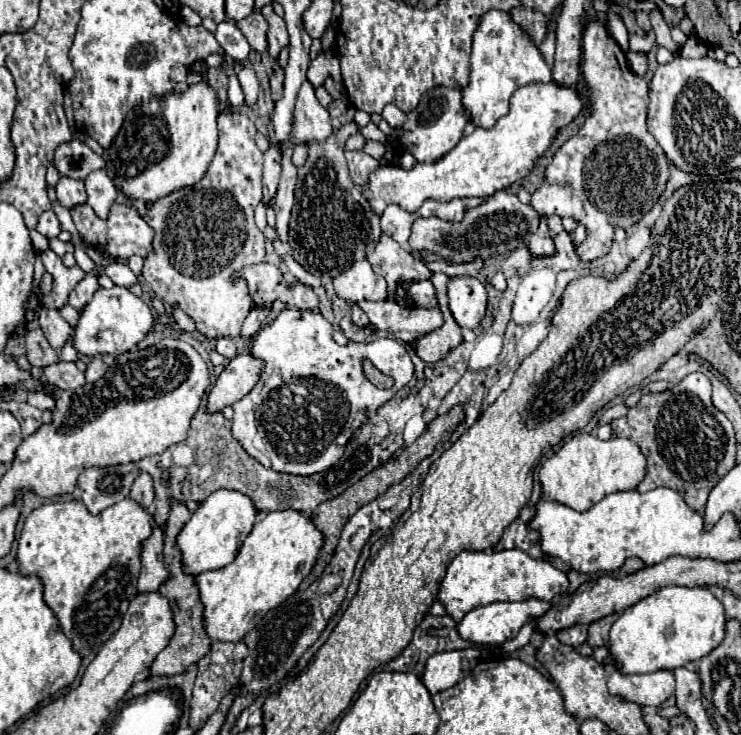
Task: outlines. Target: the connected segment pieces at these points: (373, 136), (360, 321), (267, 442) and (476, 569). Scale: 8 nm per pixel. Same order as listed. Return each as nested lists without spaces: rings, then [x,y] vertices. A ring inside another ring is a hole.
[[[368,124],[368,126],[364,126],[364,128],[360,128],[360,134],[366,138],[366,140],[386,140],[386,134],[384,132],[380,132],[378,130],[378,126],[376,124]]]
[[[352,304],[352,308],[350,308],[350,314],[352,314],[352,322],[356,324],[356,326],[360,326],[360,328],[366,328],[370,322],[368,322],[368,316],[366,316],[366,312],[358,306],[358,304]]]
[[[284,308],[270,324],[262,326],[262,330],[252,338],[250,354],[262,360],[264,368],[258,384],[232,406],[232,434],[262,466],[294,476],[312,476],[338,462],[352,432],[360,428],[362,422],[368,422],[366,414],[384,406],[414,376],[414,364],[400,342],[392,338],[378,338],[374,342],[348,342],[346,346],[340,346],[332,338],[332,324],[322,314],[298,308]],[[364,358],[370,358],[382,374],[394,376],[394,386],[378,390],[362,372]]]
[[[502,550],[502,552],[460,552],[440,586],[440,602],[446,606],[448,616],[456,622],[476,606],[486,606],[490,602],[522,602],[526,598],[538,598],[552,602],[554,596],[562,596],[568,590],[568,578],[562,570],[554,568],[548,560],[536,560],[522,550]]]

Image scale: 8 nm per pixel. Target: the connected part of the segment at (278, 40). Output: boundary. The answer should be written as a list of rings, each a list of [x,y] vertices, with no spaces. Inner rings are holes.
[[[272,4],[264,6],[264,10],[260,10],[260,12],[266,16],[266,20],[270,24],[270,30],[268,30],[268,52],[272,54],[272,58],[278,58],[280,50],[288,46],[286,24],[284,24],[284,20],[278,14],[274,14]]]

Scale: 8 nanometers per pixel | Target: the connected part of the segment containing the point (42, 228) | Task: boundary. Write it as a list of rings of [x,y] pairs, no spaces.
[[[46,210],[46,212],[40,216],[36,230],[38,230],[42,236],[46,236],[46,238],[56,238],[56,236],[60,234],[60,222],[58,222],[56,214],[54,214],[52,210]]]

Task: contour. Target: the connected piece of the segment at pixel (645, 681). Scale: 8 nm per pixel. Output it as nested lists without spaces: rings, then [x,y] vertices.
[[[614,670],[608,678],[608,690],[626,702],[640,706],[660,706],[674,694],[674,674],[658,670],[652,674],[620,674]]]

